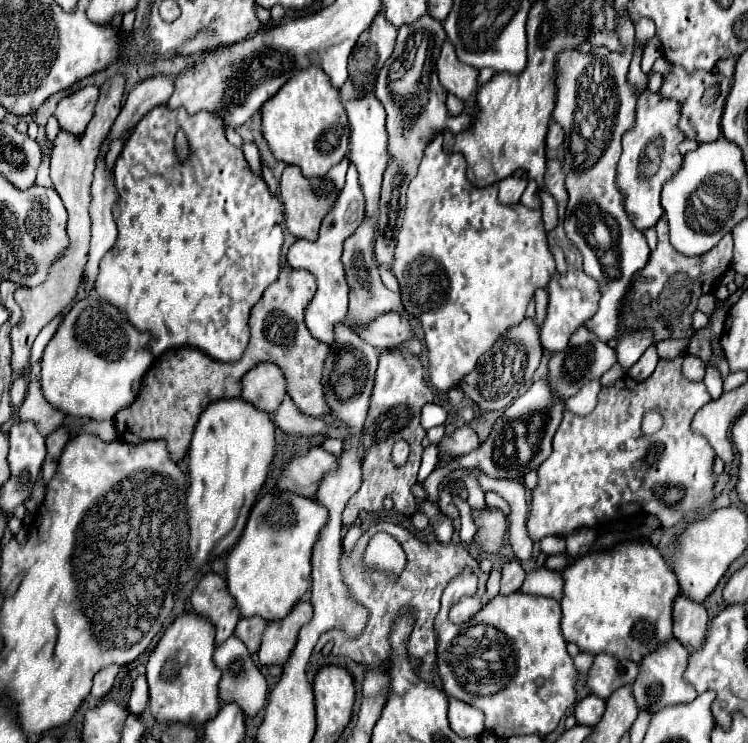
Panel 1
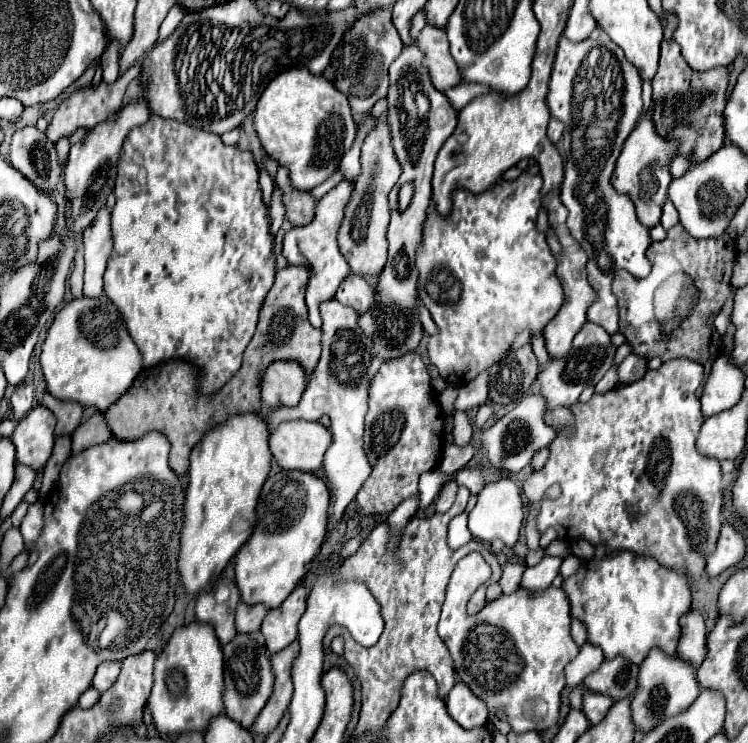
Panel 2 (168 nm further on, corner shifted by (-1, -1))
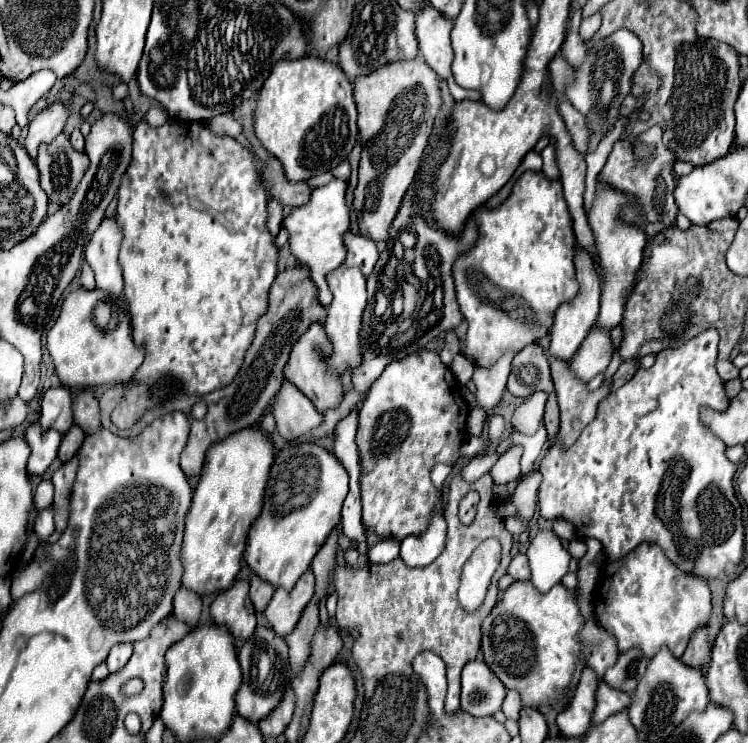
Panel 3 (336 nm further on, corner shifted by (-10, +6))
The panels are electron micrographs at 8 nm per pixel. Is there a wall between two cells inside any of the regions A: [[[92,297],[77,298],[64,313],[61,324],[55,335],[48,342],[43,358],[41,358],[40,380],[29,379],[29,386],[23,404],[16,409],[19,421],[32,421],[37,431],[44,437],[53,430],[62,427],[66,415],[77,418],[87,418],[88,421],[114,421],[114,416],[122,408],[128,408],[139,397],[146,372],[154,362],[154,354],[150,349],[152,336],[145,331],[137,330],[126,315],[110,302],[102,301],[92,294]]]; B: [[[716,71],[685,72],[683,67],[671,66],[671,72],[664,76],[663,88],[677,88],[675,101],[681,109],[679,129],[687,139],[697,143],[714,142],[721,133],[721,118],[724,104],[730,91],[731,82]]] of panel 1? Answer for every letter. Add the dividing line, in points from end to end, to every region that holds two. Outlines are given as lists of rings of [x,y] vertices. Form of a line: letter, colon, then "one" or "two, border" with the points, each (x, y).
A: two, border (40, 380), (39, 385), (42, 395), (65, 415)
B: one

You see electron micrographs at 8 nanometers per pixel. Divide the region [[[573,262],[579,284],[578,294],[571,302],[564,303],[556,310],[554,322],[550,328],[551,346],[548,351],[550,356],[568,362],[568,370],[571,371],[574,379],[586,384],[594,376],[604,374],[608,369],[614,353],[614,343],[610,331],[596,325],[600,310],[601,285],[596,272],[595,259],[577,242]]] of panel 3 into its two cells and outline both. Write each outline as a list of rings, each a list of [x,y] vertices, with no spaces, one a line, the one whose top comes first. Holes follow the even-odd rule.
[[[579,242],[576,243],[574,249],[573,262],[579,284],[578,294],[571,302],[564,303],[556,310],[554,322],[550,328],[551,346],[548,349],[550,356],[565,360],[568,363],[577,349],[581,347],[582,342],[585,341],[588,331],[596,325],[601,297],[601,285],[596,272],[595,259],[592,258],[592,254],[588,250],[580,246]]]
[[[594,325],[569,361],[568,370],[576,381],[589,383],[594,376],[604,374],[610,365],[613,353],[614,343],[610,331]]]

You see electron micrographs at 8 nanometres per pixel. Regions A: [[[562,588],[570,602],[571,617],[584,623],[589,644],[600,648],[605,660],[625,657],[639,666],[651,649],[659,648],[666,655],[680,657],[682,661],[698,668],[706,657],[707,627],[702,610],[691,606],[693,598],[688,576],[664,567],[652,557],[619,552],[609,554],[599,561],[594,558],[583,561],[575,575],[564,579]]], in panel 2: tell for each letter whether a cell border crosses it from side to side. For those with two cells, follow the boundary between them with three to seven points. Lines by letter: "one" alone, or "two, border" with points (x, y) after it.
A: two, border (692, 609), (678, 621), (680, 635), (677, 641), (676, 655)

